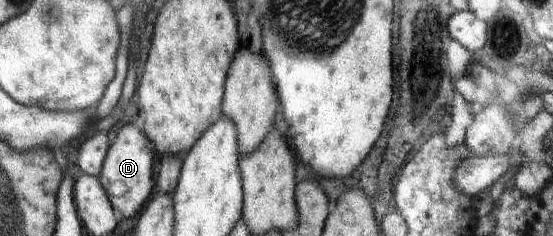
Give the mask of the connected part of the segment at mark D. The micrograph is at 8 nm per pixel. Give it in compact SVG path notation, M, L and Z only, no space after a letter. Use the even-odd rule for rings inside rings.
M130 123L117 131L117 137L112 148L108 150L107 160L100 174L101 181L105 181L105 189L109 189L108 197L113 197L113 205L125 219L135 217L153 193L153 157L149 153L149 141L133 125L134 123Z

